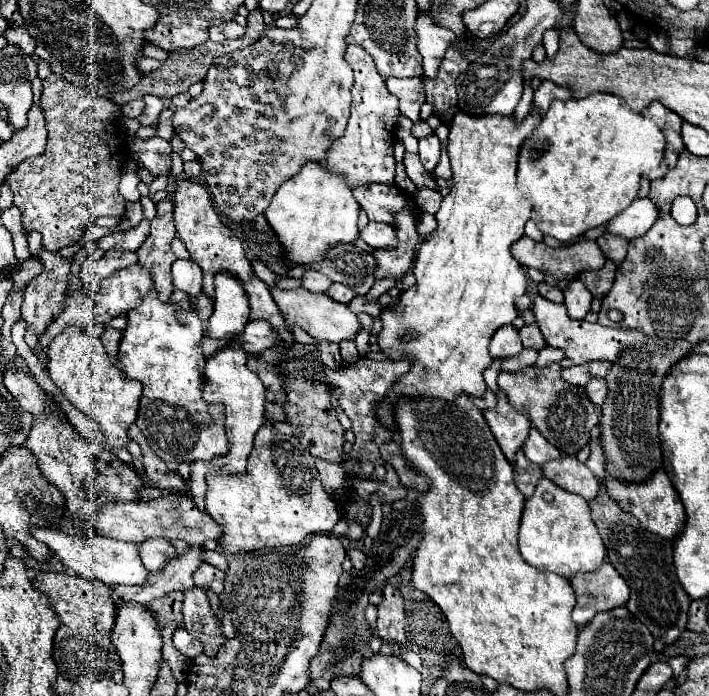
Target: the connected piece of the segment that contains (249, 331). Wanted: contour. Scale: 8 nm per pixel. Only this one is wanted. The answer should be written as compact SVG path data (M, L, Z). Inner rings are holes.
M255 320L255 322L247 322L243 334L239 336L239 344L247 354L257 354L261 350L267 350L271 346L275 346L277 334L271 330L269 324L265 324L265 320Z

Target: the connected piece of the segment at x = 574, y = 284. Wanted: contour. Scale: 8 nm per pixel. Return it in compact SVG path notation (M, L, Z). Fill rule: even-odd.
M573 278L567 288L563 290L565 294L565 306L567 306L567 314L573 318L573 320L583 320L585 314L589 312L589 306L591 306L591 300L593 296L587 292L587 288L581 284L581 280Z

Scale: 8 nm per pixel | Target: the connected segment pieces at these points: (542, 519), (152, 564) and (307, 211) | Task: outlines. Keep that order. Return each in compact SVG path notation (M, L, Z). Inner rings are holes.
M547 478L539 480L535 494L525 502L519 530L519 552L533 568L555 572L563 578L571 578L579 572L593 572L605 560L605 548L591 520L587 500L557 488Z
M147 540L139 544L139 554L141 554L143 564L151 572L159 572L171 558L177 556L175 548L167 544L167 540Z
M309 162L299 174L279 186L265 212L265 218L277 240L283 244L285 264L309 266L313 262L325 260L325 252L331 246L353 242L359 236L357 214L359 204L353 200L347 182L339 174L327 172L321 164Z

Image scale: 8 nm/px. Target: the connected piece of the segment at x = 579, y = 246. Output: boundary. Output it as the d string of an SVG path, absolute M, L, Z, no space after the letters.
M523 236L513 244L511 254L521 266L537 268L557 280L577 276L585 270L599 270L605 264L605 256L593 240L581 240L563 248L549 248L543 242L537 244Z

